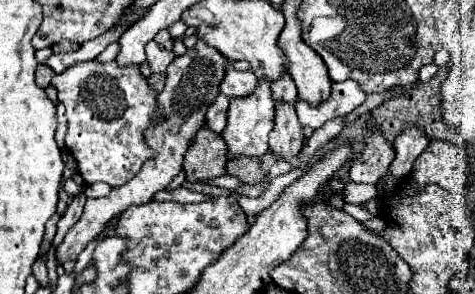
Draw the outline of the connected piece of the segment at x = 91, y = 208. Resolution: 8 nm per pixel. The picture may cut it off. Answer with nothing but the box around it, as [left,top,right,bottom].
[57,40,229,264]

